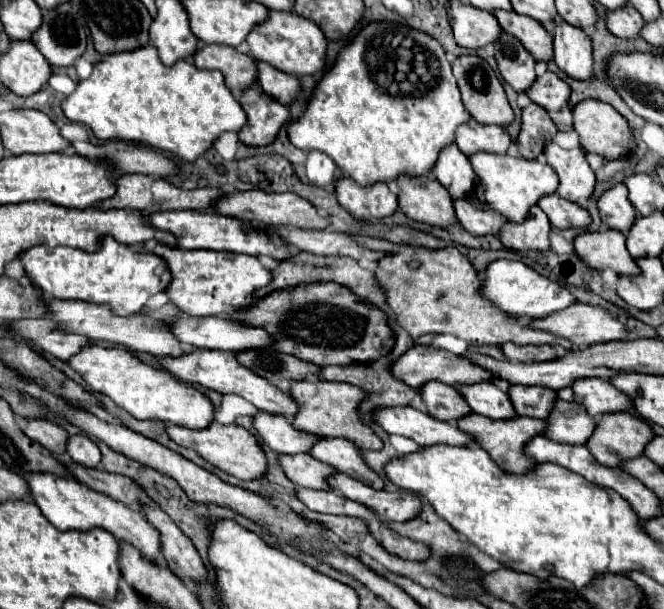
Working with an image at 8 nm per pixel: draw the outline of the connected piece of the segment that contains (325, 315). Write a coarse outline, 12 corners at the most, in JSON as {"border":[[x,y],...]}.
{"border":[[338,283],[278,289],[236,313],[274,349],[326,365],[386,355],[384,311]]}

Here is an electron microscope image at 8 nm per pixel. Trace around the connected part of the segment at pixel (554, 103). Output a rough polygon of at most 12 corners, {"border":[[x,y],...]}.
{"border":[[546,71],[526,95],[548,111],[570,101],[570,85]]}

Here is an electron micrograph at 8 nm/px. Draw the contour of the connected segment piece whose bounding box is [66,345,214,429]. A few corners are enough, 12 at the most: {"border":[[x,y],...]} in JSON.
{"border":[[124,347],[66,361],[136,419],[210,425],[206,395]]}

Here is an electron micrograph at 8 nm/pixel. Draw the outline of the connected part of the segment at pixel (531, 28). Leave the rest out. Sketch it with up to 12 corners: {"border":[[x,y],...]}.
{"border":[[494,11],[538,63],[554,59],[552,35],[514,11]]}

